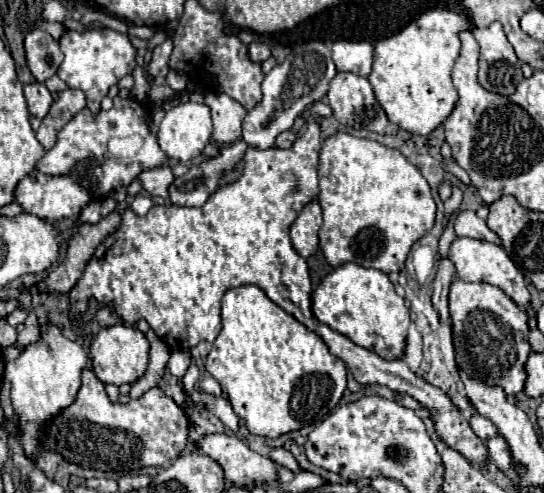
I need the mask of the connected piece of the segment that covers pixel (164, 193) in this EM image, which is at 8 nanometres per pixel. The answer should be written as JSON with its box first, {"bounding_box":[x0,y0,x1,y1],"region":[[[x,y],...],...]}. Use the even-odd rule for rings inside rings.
{"bounding_box":[140,166,174,200],"region":[[[160,166],[160,168],[152,168],[152,170],[144,170],[140,174],[142,188],[150,196],[160,196],[164,200],[168,200],[168,188],[170,188],[172,180],[174,180],[174,174],[172,174],[170,166]]]}

